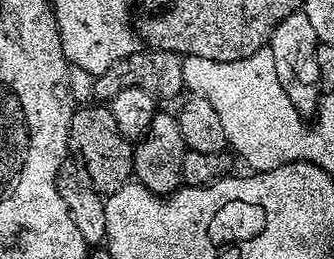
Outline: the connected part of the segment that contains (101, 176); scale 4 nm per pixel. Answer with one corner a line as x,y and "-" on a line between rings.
90,105
79,106
70,119
68,155
84,182
105,197
119,191
125,183
131,182
134,173
134,149
131,140
124,133
120,133
120,125
116,125
116,117
112,117
109,106
86,106

